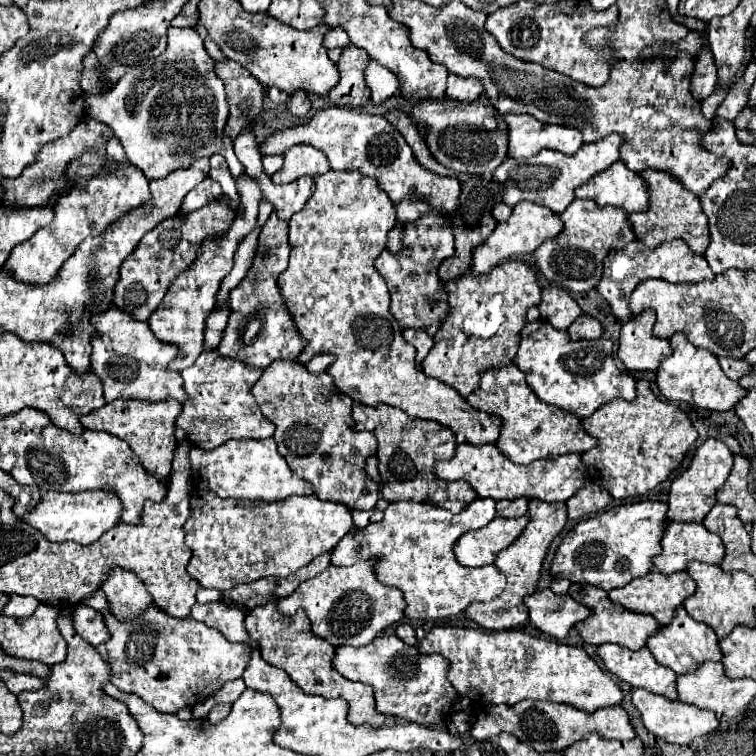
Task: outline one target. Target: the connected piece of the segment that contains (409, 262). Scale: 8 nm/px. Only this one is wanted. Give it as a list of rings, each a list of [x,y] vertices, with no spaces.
[[[433,211],[419,215],[415,223],[403,227],[403,247],[397,255],[389,255],[387,249],[375,259],[375,269],[385,279],[391,293],[391,315],[403,327],[433,327],[439,325],[449,311],[447,293],[437,277],[437,267],[445,257],[453,255],[453,227],[451,223]]]

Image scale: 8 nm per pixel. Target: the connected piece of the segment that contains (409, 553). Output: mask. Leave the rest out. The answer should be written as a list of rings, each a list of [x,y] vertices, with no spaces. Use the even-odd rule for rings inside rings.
[[[475,499],[461,513],[433,507],[433,503],[399,501],[385,509],[385,517],[379,523],[371,523],[365,529],[353,527],[331,555],[331,565],[353,565],[355,559],[377,559],[375,575],[381,583],[403,591],[409,619],[441,619],[465,611],[471,603],[489,601],[505,589],[505,577],[493,565],[477,569],[461,567],[453,555],[453,543],[465,531],[481,529],[495,517],[493,499]]]

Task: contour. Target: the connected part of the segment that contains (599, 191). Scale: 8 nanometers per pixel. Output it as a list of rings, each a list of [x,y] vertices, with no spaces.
[[[623,161],[613,163],[613,167],[607,167],[589,183],[577,187],[575,197],[593,199],[599,207],[621,207],[627,213],[645,211],[649,205],[645,183],[637,173],[629,171]]]

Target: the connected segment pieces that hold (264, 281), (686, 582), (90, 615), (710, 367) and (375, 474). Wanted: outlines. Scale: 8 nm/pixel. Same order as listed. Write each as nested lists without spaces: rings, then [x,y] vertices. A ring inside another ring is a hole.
[[[273,211],[271,219],[267,219],[267,223],[261,227],[257,255],[253,257],[251,269],[247,271],[245,279],[231,291],[229,323],[217,351],[229,359],[243,361],[251,371],[263,371],[275,359],[295,361],[305,347],[305,341],[297,333],[277,289],[277,275],[287,269],[289,251],[289,225],[281,221]]]
[[[651,571],[649,575],[629,581],[625,587],[611,589],[607,595],[611,601],[621,603],[625,609],[635,613],[649,613],[657,619],[659,625],[667,625],[673,619],[675,609],[683,605],[685,597],[689,597],[693,589],[695,589],[695,581],[689,577],[687,571],[677,571],[677,575],[661,575],[659,571]]]
[[[77,605],[73,609],[73,627],[85,641],[89,641],[95,647],[105,639],[109,639],[109,631],[105,627],[103,615],[99,611],[93,611],[91,607]]]
[[[681,333],[669,337],[669,345],[673,347],[673,355],[669,355],[669,359],[663,359],[661,367],[657,369],[657,387],[665,399],[685,401],[709,411],[729,411],[739,399],[747,395],[747,391],[737,381],[731,381],[721,371],[717,357],[711,351],[697,349]]]
[[[371,455],[369,459],[367,459],[367,465],[365,465],[365,473],[379,485],[379,487],[383,487],[383,479],[381,479],[381,475],[379,475],[379,469],[377,469],[377,455]]]

